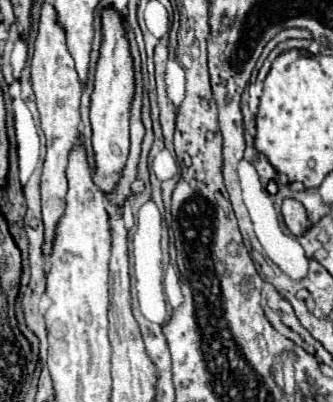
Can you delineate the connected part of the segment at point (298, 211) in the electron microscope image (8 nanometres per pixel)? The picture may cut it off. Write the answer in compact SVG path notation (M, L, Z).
M293 198L283 200L281 214L283 214L283 220L285 220L285 224L287 224L287 228L289 228L291 234L301 236L309 228L305 206L299 200L293 200Z

